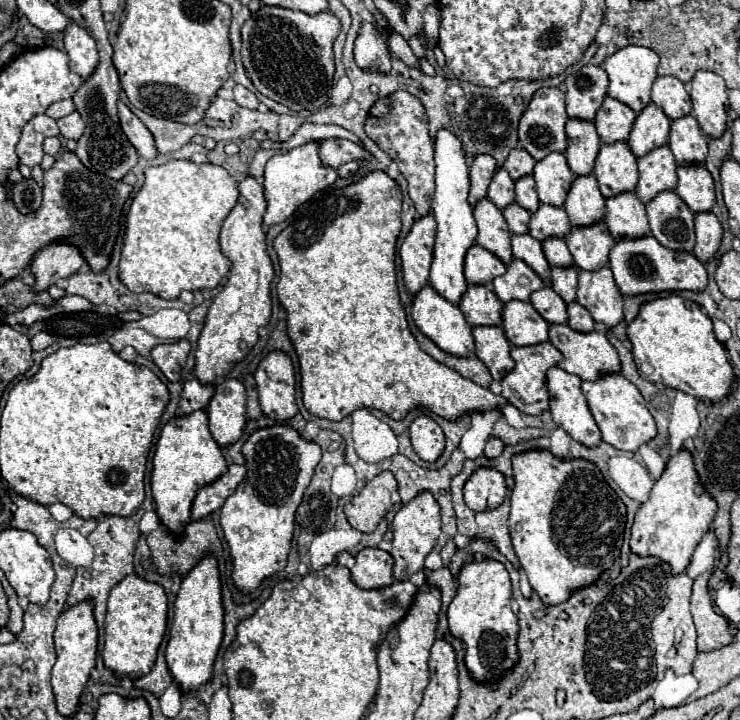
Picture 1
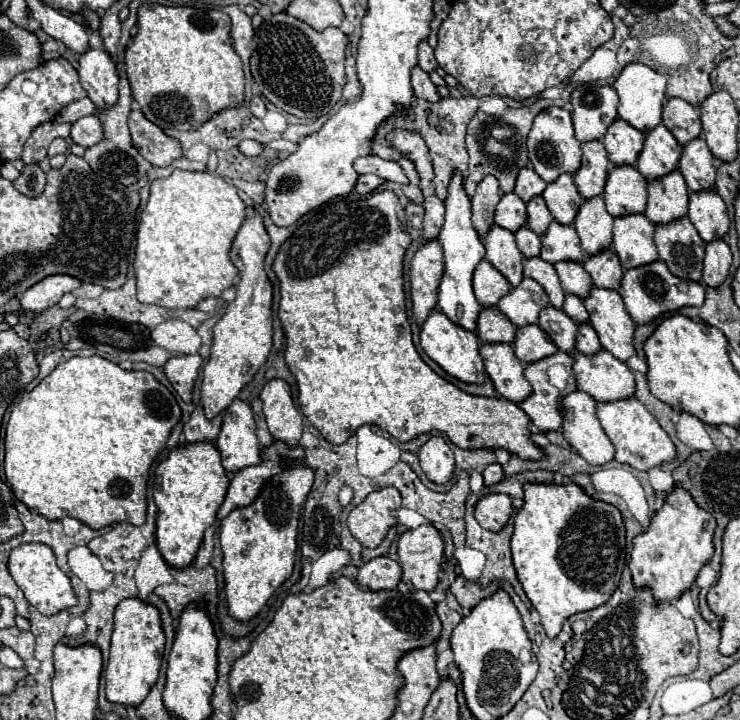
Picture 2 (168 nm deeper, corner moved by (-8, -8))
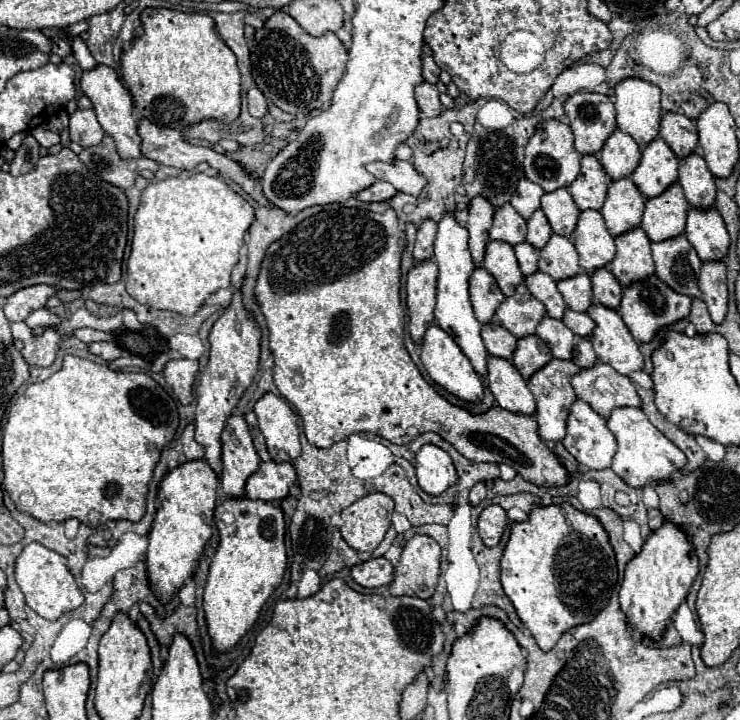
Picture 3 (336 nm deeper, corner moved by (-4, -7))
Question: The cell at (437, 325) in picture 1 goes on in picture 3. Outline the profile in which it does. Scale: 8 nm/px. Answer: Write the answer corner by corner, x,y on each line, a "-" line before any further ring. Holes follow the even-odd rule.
432,323
424,335
422,341
422,351
420,351
420,359
428,371
428,375
446,391
454,393
456,397
464,399
464,401
480,401
482,399
482,379
480,375
474,371
472,363
468,361
468,357
462,353
460,345
444,331
440,329
436,323

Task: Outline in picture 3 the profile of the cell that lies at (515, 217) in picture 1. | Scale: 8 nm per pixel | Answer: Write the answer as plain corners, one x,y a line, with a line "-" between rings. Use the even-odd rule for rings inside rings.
518,243
514,247
516,251
516,257
518,257
518,265
520,265
520,271
524,275
530,275
534,271
538,271
538,249
532,247
530,243

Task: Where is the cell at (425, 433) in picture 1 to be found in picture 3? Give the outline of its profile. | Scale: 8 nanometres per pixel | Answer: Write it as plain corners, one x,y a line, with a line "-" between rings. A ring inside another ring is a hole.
432,443
424,445
416,453
414,467
416,467
418,485
430,495
440,495
458,481
450,455

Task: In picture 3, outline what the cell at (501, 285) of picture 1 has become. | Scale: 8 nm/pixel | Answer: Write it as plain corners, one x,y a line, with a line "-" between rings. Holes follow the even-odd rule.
522,283
516,287
514,295
506,297
502,305
496,309
496,319
502,327
506,327
514,337
520,339
534,333
544,313
546,307

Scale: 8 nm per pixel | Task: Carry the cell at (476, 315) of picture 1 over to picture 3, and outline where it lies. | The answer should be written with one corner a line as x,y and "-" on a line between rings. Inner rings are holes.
490,321
490,323
484,325
482,339
484,339
484,345
486,345
486,349
488,349
490,355
504,357
504,359
510,359
512,357
514,347
516,347
516,341
518,341
498,321

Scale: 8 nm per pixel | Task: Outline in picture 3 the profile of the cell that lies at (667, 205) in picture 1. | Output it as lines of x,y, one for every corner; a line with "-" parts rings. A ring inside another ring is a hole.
676,235
666,241
652,243
652,257
656,263
656,275
670,285
674,291
700,297
698,289
698,271
702,261
696,251
690,251
686,235

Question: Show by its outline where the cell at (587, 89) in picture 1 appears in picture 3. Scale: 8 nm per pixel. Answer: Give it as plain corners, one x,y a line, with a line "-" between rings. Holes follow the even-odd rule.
576,93
564,103
570,127
574,133
574,147
582,155
600,153
608,135
616,129
616,111
608,95

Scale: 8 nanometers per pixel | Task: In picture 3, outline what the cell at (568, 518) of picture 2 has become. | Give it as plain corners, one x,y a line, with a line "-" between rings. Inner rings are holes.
570,503
540,507
534,505
526,521
512,523
510,539
502,555
502,587
518,611
522,623
532,631
542,651
550,651
560,635
578,623
588,623
606,607
618,583
616,555
610,537
598,517
578,511

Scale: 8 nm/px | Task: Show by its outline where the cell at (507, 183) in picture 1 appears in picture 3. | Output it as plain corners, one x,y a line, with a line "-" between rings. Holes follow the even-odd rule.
504,203
494,213
490,239
506,241
510,245
522,243
526,239
526,219
510,203

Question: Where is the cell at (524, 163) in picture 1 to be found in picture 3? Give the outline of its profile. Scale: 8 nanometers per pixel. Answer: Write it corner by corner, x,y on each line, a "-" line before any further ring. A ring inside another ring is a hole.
522,177
520,183
518,183
518,189
514,191
510,203
514,205
514,209
524,217
528,219
538,207
540,207
540,197
544,195
544,189
538,187
536,183
532,183
530,179

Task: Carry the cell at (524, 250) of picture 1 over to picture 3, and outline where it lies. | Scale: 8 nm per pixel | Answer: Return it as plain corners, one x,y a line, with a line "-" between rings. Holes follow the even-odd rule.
536,271
536,273
528,275
524,283
526,283
526,287
530,289
530,293
532,293
538,301
542,301
542,303
546,305
546,311
548,311
550,317
562,319
564,309
566,309
566,303
564,303
564,299
562,299
560,291
556,289
556,281
554,281
550,275
546,275
546,273
542,273
542,271

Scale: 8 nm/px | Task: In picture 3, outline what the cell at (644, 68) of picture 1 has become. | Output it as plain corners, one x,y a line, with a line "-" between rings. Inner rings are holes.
628,77
622,79
614,87
614,105
616,105
616,123
618,129
634,137
634,141
640,145
640,149
650,143
660,131
660,117
662,117
662,107
660,107
660,87
654,83
648,83
640,77

